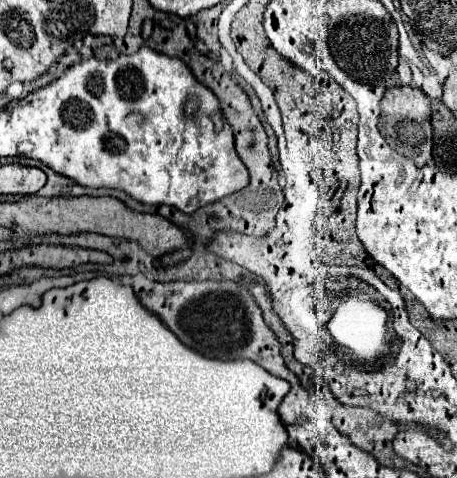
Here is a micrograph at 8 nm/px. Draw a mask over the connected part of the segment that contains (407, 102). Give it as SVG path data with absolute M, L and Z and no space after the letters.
M397 86L389 88L381 100L381 118L379 118L379 130L401 156L415 162L417 168L423 168L427 160L431 158L433 148L433 130L431 130L431 102L429 96L411 86Z

